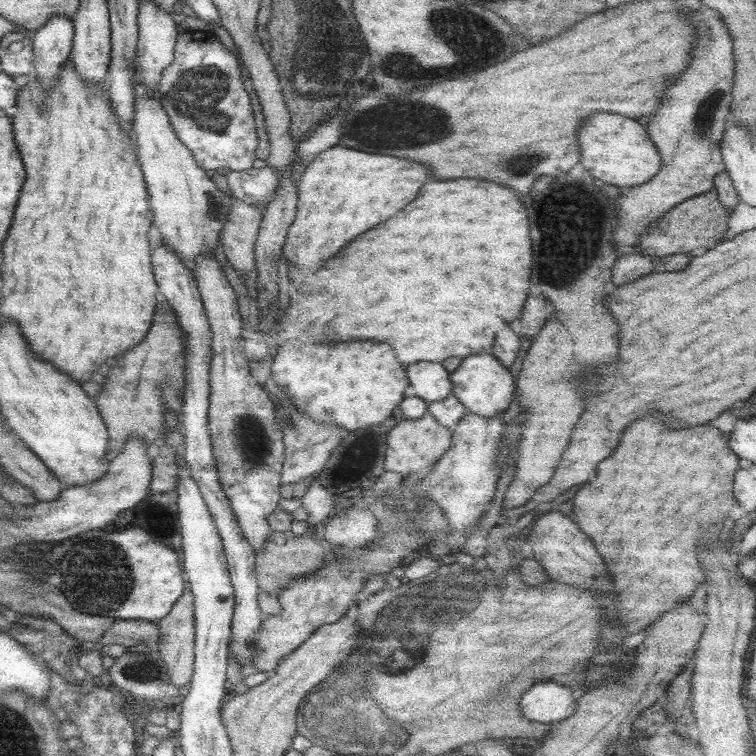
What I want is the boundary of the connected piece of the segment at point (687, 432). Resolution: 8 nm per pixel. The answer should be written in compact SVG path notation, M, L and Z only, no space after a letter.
M647 414L621 432L619 444L611 456L595 466L595 478L577 490L573 498L575 522L579 530L591 538L607 564L615 584L613 590L617 590L617 610L627 636L645 630L659 616L687 602L695 588L705 582L705 570L699 566L697 548L703 550L719 540L723 530L729 530L729 524L735 518L733 476L739 466L743 464L729 448L721 430L711 426L671 430L665 428L661 414Z

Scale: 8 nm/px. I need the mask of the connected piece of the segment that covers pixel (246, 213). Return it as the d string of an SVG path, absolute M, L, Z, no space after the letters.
M233 200L227 222L221 230L219 246L223 248L223 256L243 280L249 272L255 270L255 240L259 234L261 220L263 210Z

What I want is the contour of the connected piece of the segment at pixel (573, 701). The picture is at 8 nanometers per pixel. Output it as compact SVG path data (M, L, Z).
M547 680L547 684L535 684L531 686L519 702L521 714L539 724L559 724L561 720L569 718L575 712L577 706L577 694L569 690L569 686L559 686L553 680Z

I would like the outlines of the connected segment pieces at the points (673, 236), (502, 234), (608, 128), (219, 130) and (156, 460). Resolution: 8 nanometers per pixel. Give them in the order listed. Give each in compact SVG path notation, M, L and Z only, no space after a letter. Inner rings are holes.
M709 190L705 194L699 194L695 198L689 198L677 204L667 214L659 216L659 220L647 226L643 236L639 236L639 240L629 252L641 254L643 258L651 258L653 262L659 262L673 254L697 254L697 252L713 250L717 244L723 242L729 216L731 212L719 204L715 190Z
M459 178L457 184L455 180L427 182L415 200L383 222L383 228L367 230L355 242L349 242L337 258L329 258L315 278L309 274L297 288L289 288L289 308L275 336L241 330L243 358L261 362L265 356L275 356L275 348L287 344L285 340L301 338L315 342L387 342L403 366L421 360L465 360L475 354L491 354L493 334L519 318L529 288L531 256L527 212L509 188L471 178Z
M595 114L591 118L587 118L587 122L583 122L583 130L579 130L579 150L581 150L581 166L603 186L617 186L617 188L633 188L637 184L647 182L651 176L655 176L663 162L659 158L659 150L655 148L655 144L651 142L651 138L647 136L647 130L637 124L635 120L629 118L621 118L617 114Z
M185 30L177 36L173 62L163 70L157 86L157 100L169 118L175 138L191 150L199 168L251 170L257 146L251 98L243 88L235 56L209 30Z
M155 440L149 448L149 458L153 460L153 480L149 484L149 492L155 494L169 494L177 488L177 478L175 478L175 464L177 454L167 448L161 440Z

